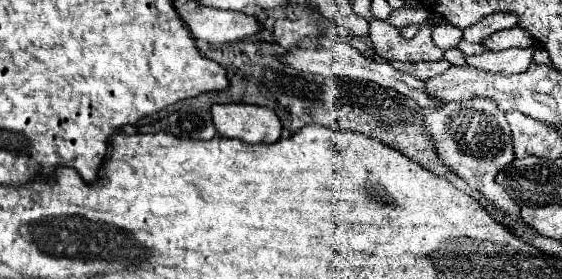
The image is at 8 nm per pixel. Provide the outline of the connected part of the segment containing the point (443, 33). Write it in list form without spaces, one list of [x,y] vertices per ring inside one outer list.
[[[442,22],[442,24],[438,24],[438,28],[434,28],[432,40],[442,50],[456,48],[458,40],[462,40],[462,30],[456,28],[456,26],[452,26],[452,24],[448,24],[448,22]]]

